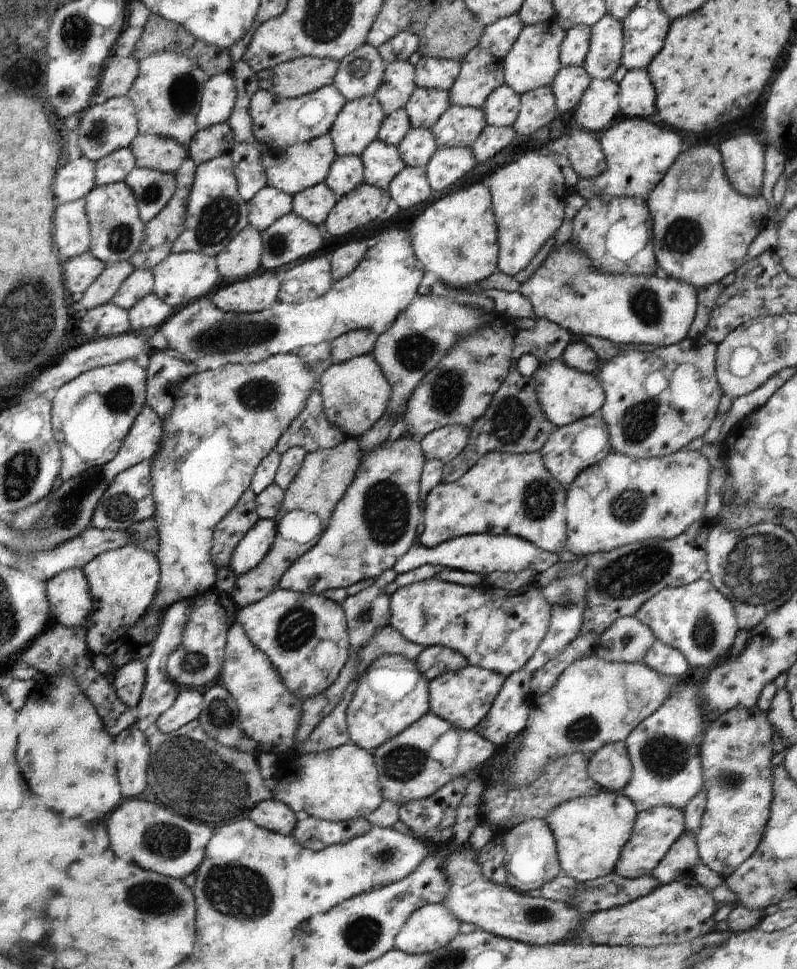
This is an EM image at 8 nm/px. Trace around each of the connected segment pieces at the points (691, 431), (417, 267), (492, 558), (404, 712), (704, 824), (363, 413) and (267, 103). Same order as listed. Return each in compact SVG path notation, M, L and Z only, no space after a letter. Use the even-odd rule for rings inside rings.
M702 335L700 338L697 338L696 340L682 340L682 342L678 342L678 344L672 344L670 346L664 346L664 347L657 347L655 350L652 350L652 352L641 352L638 350L621 350L612 358L612 360L608 360L608 362L602 362L600 365L599 370L596 372L596 378L598 382L600 382L600 386L602 386L602 390L604 390L604 396L605 401L602 405L602 408L600 408L598 415L602 417L602 420L606 422L606 426L608 426L608 436L610 437L610 444L613 448L614 453L620 453L632 458L656 458L661 456L668 456L669 454L675 453L676 451L682 450L684 446L687 446L688 443L690 443L692 440L696 440L696 438L700 438L700 436L704 436L706 434L706 431L710 428L710 425L712 424L712 421L714 420L717 410L719 406L712 406L712 410L710 412L696 412L694 416L688 416L688 414L684 414L684 412L680 412L678 408L674 408L674 404L672 404L672 400L670 400L670 392L666 390L666 392L660 392L658 396L648 396L648 392L646 391L646 378L652 374L652 372L662 372L664 376L668 378L668 376L672 376L674 374L674 371L678 366L682 366L682 364L690 363L693 366L700 366L700 378L712 378L712 382L714 382L714 390L716 390L716 386L719 386L717 378L716 378L716 357L717 357L717 345L714 344L714 342L708 341L708 338L706 336Z
M409 226L407 230L384 230L370 243L369 249L356 270L339 281L333 281L332 288L324 296L309 300L303 304L288 304L276 301L270 308L257 313L242 314L220 310L210 302L210 298L198 298L186 306L178 308L166 322L158 328L166 338L168 349L186 362L192 362L200 372L216 370L224 365L249 365L268 360L277 354L295 353L304 345L330 343L335 338L352 330L370 330L380 335L386 332L398 314L417 296L425 270L414 256L410 242Z
M480 533L459 536L435 547L424 546L416 541L412 548L396 561L393 569L400 574L416 570L424 565L438 565L486 577L495 570L522 572L522 570L531 568L534 572L539 573L556 564L559 559L558 554L540 550L533 542L518 536Z
M384 654L357 680L356 692L346 710L350 741L373 752L430 711L429 681L420 674L416 661Z
M732 708L712 722L704 721L705 732L700 746L706 810L696 830L696 846L701 862L720 876L728 877L747 858L750 858L762 840L770 816L773 800L774 738L773 728L766 713L758 708Z
M372 353L331 364L319 376L317 382L326 420L340 428L347 438L357 439L362 436L387 412L391 386Z
M333 84L323 86L298 98L284 98L259 89L249 104L252 134L256 140L267 147L288 148L298 142L310 142L314 138L329 134L330 128L346 101Z

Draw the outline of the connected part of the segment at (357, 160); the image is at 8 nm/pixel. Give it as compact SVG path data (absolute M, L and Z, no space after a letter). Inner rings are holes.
M337 155L324 184L329 186L334 194L342 197L364 183L363 172L363 162L359 156Z

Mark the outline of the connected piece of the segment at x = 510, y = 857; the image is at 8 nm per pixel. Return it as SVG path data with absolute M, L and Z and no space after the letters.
M528 819L518 823L512 830L501 831L504 844L504 868L506 868L507 885L522 893L542 888L546 882L562 874L557 856L557 844L554 835L544 819Z

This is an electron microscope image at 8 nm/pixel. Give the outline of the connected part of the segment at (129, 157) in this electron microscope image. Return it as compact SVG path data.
M130 147L116 150L95 162L94 186L96 188L122 182L136 167L136 157Z

